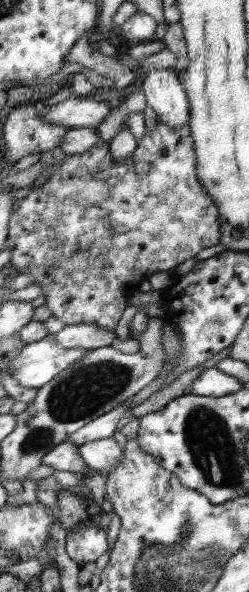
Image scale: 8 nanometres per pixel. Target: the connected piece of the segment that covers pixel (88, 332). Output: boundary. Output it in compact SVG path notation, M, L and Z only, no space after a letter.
M73 324L66 325L56 334L49 334L49 336L53 336L56 342L64 348L89 348L93 350L111 346L111 343L120 334L95 324Z

